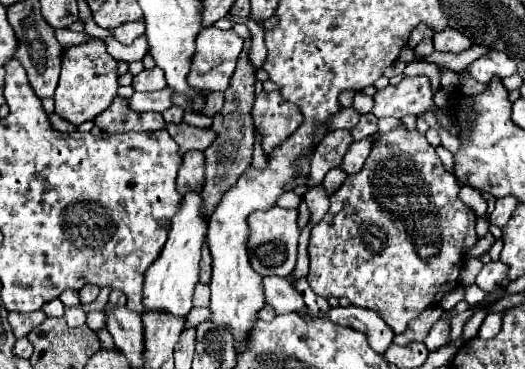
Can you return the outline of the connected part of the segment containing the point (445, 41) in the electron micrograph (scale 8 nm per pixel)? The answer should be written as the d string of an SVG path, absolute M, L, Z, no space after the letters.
M447 28L445 32L433 34L433 44L435 44L435 50L437 52L453 52L453 54L459 54L459 52L471 48L475 42L473 42L473 38L461 34L459 30Z

